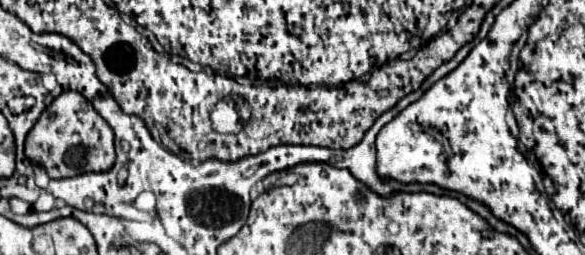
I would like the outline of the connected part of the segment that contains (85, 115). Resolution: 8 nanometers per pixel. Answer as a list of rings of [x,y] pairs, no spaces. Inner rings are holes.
[[[67,91],[41,113],[39,121],[29,131],[25,141],[25,157],[33,165],[41,165],[51,179],[75,177],[87,171],[107,171],[115,163],[113,129],[81,93]]]

